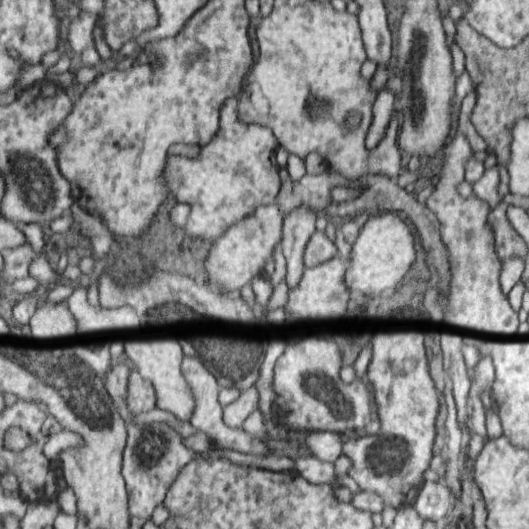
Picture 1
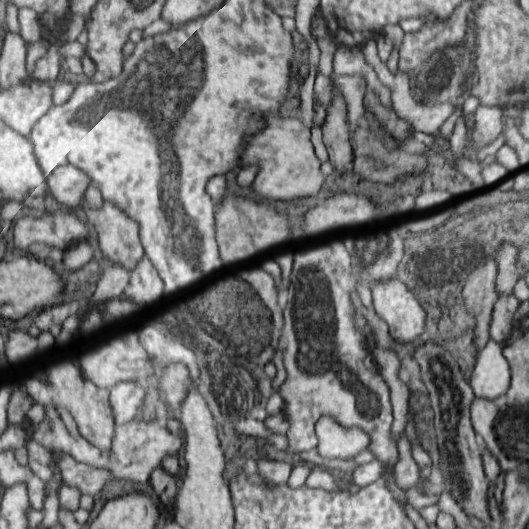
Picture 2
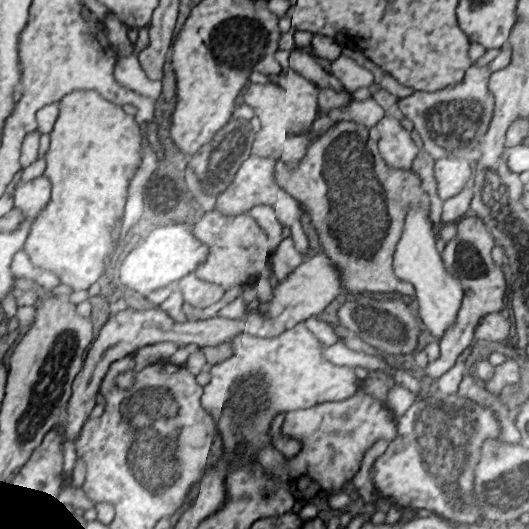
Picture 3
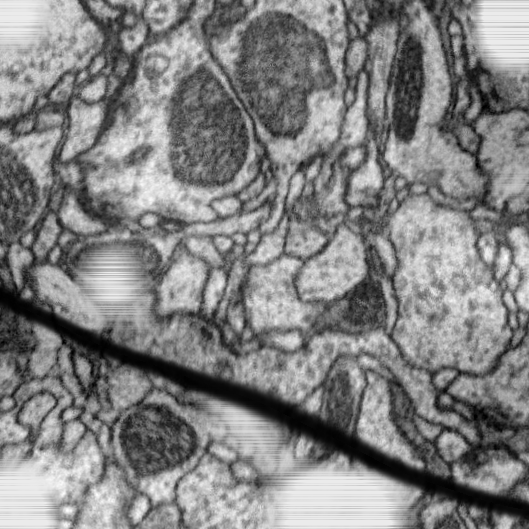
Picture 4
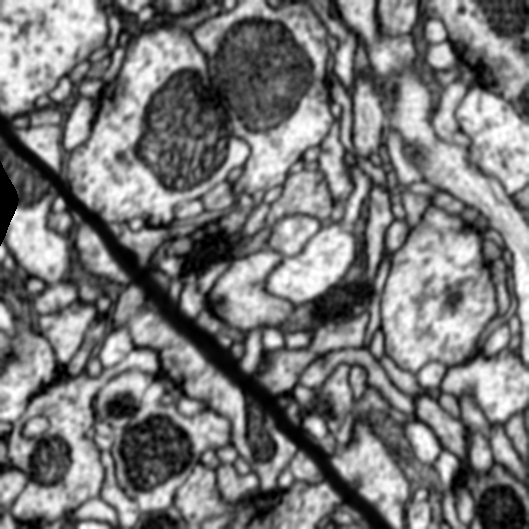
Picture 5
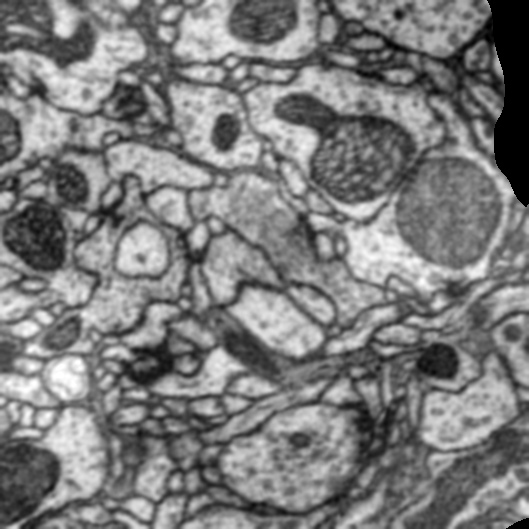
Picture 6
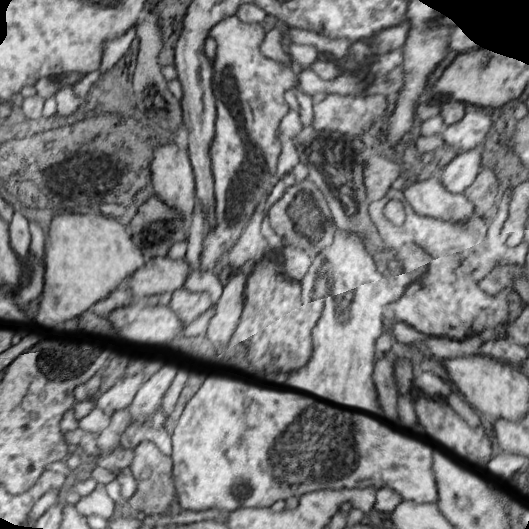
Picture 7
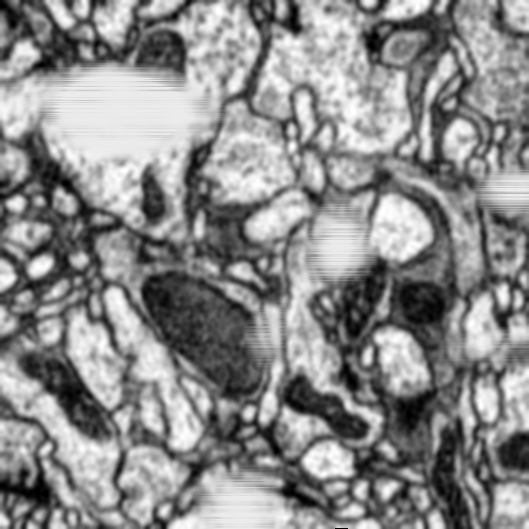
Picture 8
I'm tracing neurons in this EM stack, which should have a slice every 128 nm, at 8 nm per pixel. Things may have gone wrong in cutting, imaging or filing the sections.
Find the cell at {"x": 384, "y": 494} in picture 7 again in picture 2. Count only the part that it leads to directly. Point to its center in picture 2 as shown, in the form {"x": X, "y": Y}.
{"x": 62, "y": 93}

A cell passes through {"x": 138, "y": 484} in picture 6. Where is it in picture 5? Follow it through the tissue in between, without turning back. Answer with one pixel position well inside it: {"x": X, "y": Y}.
{"x": 427, "y": 447}

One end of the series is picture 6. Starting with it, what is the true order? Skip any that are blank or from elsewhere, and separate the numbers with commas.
6, 5, 4, 3, 1, 8, 2, 7

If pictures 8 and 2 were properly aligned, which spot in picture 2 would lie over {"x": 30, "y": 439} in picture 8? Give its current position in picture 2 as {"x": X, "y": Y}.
{"x": 29, "y": 400}

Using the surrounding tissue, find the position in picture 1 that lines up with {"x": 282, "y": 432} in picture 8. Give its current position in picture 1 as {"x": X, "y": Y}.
{"x": 283, "y": 411}

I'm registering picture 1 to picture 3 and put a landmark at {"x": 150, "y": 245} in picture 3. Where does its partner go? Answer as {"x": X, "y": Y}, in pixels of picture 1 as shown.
{"x": 379, "y": 270}

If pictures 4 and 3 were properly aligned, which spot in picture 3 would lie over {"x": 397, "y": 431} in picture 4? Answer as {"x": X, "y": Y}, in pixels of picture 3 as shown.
{"x": 194, "y": 84}

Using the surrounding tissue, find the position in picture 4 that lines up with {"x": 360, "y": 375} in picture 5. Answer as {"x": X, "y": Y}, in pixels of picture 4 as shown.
{"x": 368, "y": 383}

